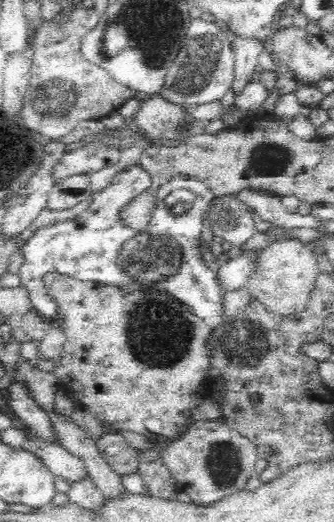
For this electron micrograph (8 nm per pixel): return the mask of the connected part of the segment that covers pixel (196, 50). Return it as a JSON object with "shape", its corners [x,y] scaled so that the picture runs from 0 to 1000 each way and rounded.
{"shape":[[[602,33],[575,36],[530,107],[506,121],[494,161],[482,161],[482,169],[464,176],[434,176],[434,193],[452,186],[482,186],[512,199],[554,207],[659,195],[695,172],[701,138],[701,96],[668,59],[638,42],[620,42]]]}

